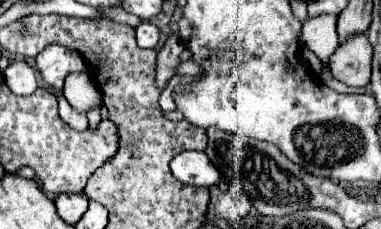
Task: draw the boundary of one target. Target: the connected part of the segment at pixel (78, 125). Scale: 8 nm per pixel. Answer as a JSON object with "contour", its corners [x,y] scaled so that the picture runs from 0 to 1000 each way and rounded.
{"contour":[[[155,410],[150,437],[155,437],[155,507],[165,515],[165,533],[176,533],[176,541],[181,541],[186,559],[197,559],[197,568],[223,568],[223,559],[228,559],[228,515],[223,515],[213,489],[202,489],[202,480],[176,445],[176,428],[171,428],[165,410]]]}

